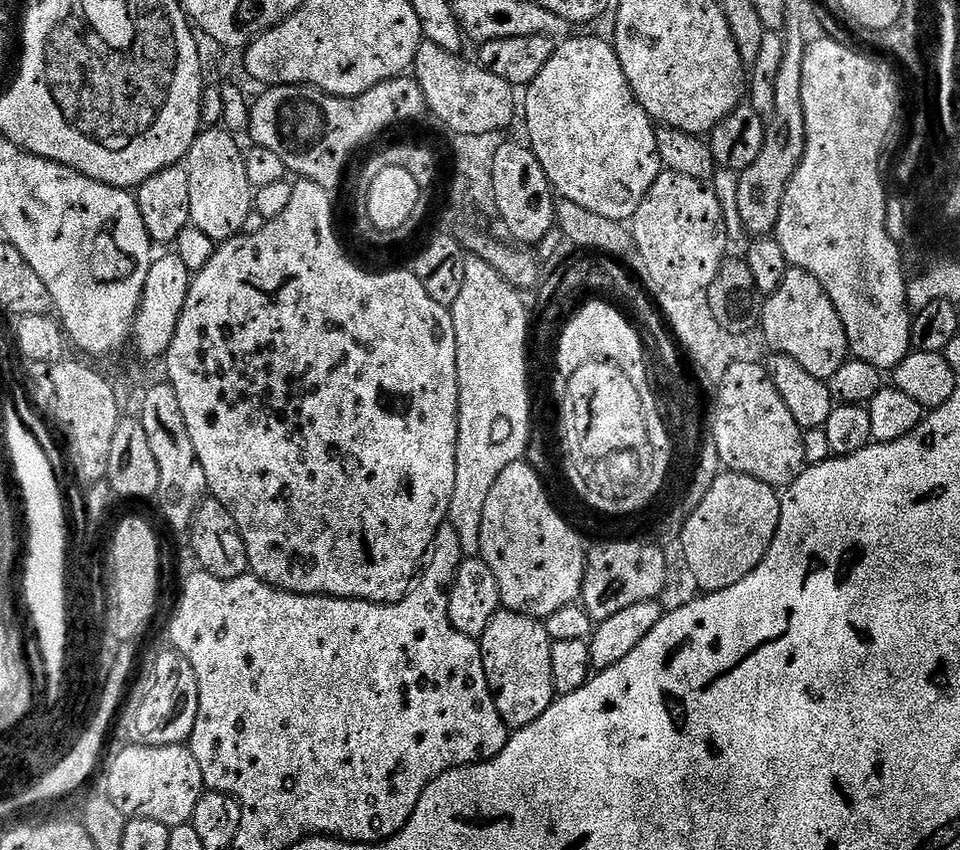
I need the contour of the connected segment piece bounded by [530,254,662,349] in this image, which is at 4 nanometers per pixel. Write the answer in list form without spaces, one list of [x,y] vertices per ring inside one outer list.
[[[576,254],[573,260],[565,262],[561,268],[556,268],[552,273],[543,277],[542,283],[539,285],[536,296],[536,308],[534,304],[534,311],[530,316],[530,336],[540,348],[551,349],[554,344],[554,334],[559,333],[560,329],[568,325],[569,320],[572,318],[573,312],[577,307],[591,299],[594,294],[597,297],[603,298],[605,301],[611,302],[619,306],[645,333],[649,332],[650,335],[656,336],[660,332],[660,324],[662,328],[662,316],[659,311],[656,312],[652,309],[652,304],[648,301],[648,296],[642,289],[636,285],[636,280],[628,272],[629,269],[625,267],[621,261],[607,255],[607,254]]]

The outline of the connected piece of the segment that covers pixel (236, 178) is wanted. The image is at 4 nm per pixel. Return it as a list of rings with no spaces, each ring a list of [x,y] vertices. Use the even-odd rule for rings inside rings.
[[[205,127],[190,146],[186,157],[186,169],[189,176],[189,206],[188,219],[191,227],[202,230],[206,238],[217,242],[232,239],[241,235],[247,215],[254,211],[254,189],[252,183],[246,178],[244,165],[244,152],[236,145],[237,137],[223,127]]]

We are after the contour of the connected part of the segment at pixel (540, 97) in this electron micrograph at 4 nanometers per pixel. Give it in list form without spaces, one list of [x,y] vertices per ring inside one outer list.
[[[574,36],[557,43],[542,74],[523,93],[522,120],[524,116],[528,123],[526,140],[553,189],[559,195],[561,192],[567,203],[590,210],[590,214],[600,214],[602,218],[628,222],[662,171],[654,121],[630,90],[615,47],[596,36]]]

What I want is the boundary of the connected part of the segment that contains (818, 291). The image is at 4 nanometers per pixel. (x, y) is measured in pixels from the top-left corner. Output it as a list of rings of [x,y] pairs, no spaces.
[[[789,267],[778,288],[763,301],[758,328],[773,353],[789,356],[806,374],[825,382],[838,373],[850,356],[846,332],[827,294],[801,268]]]

